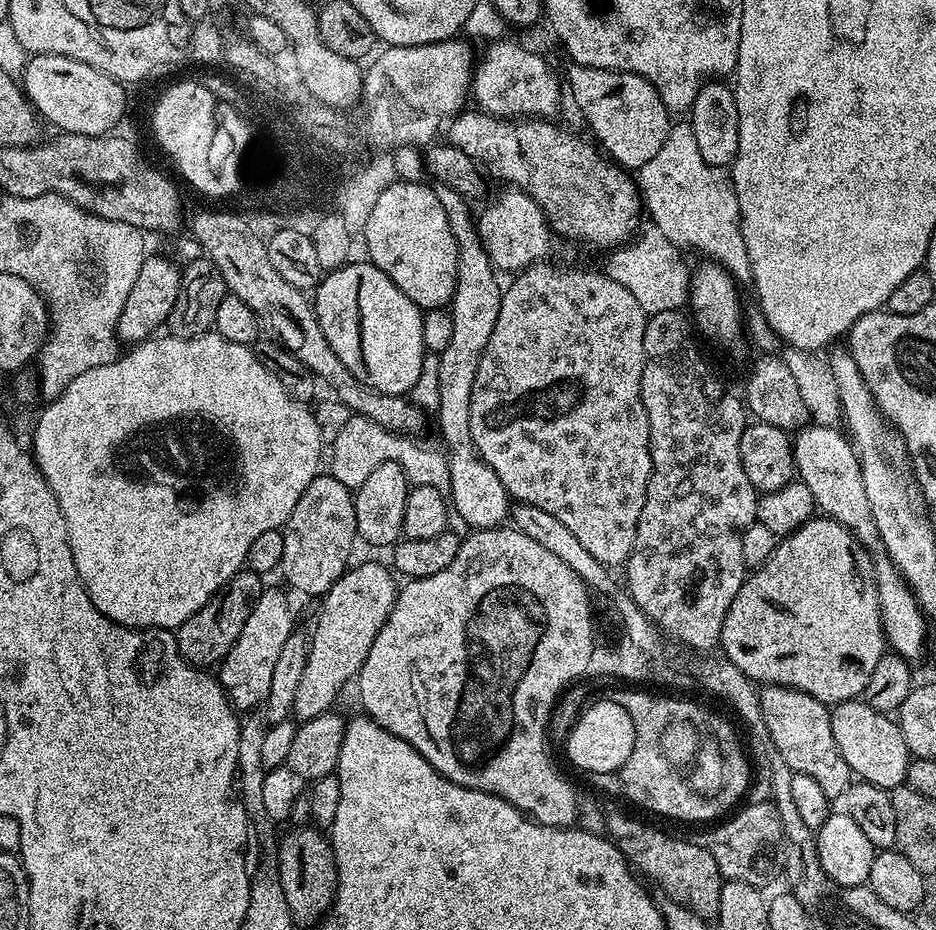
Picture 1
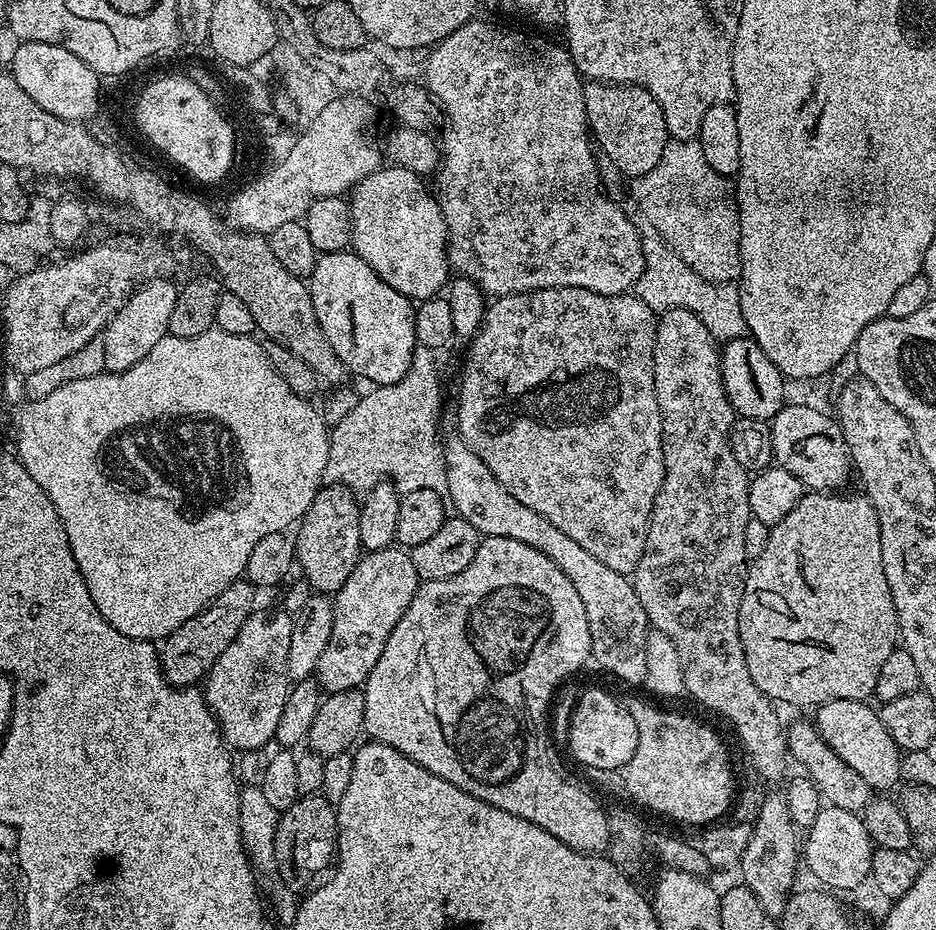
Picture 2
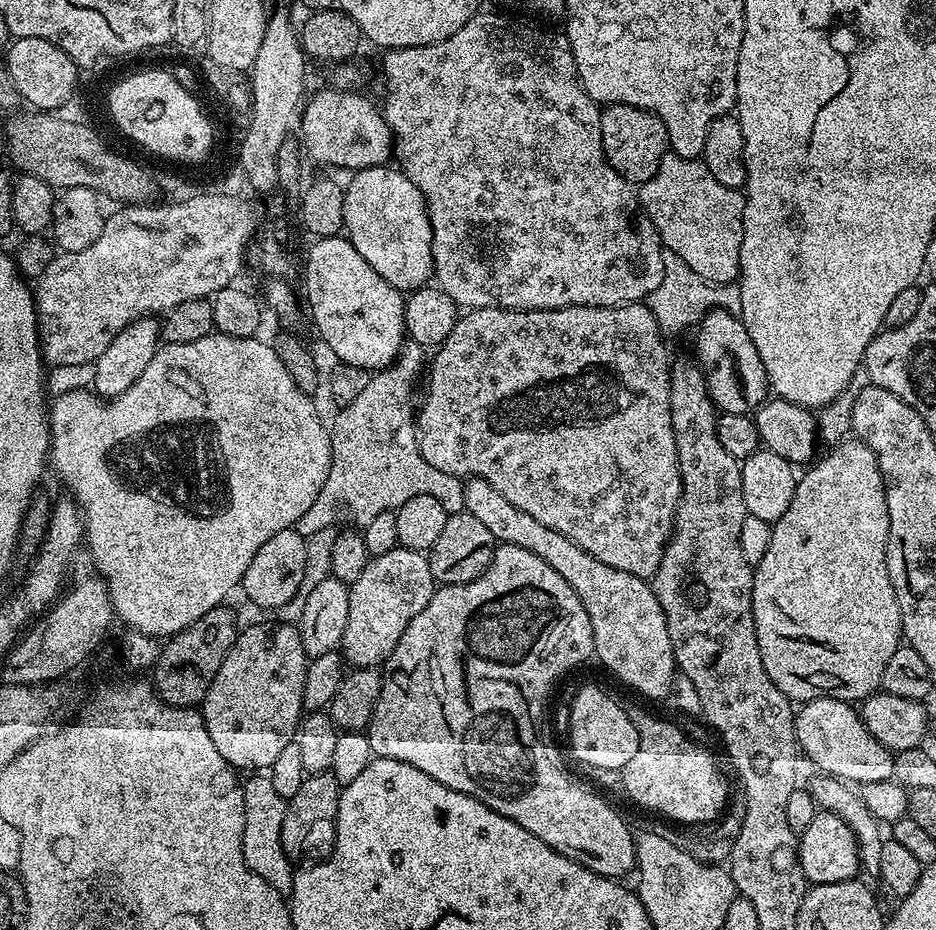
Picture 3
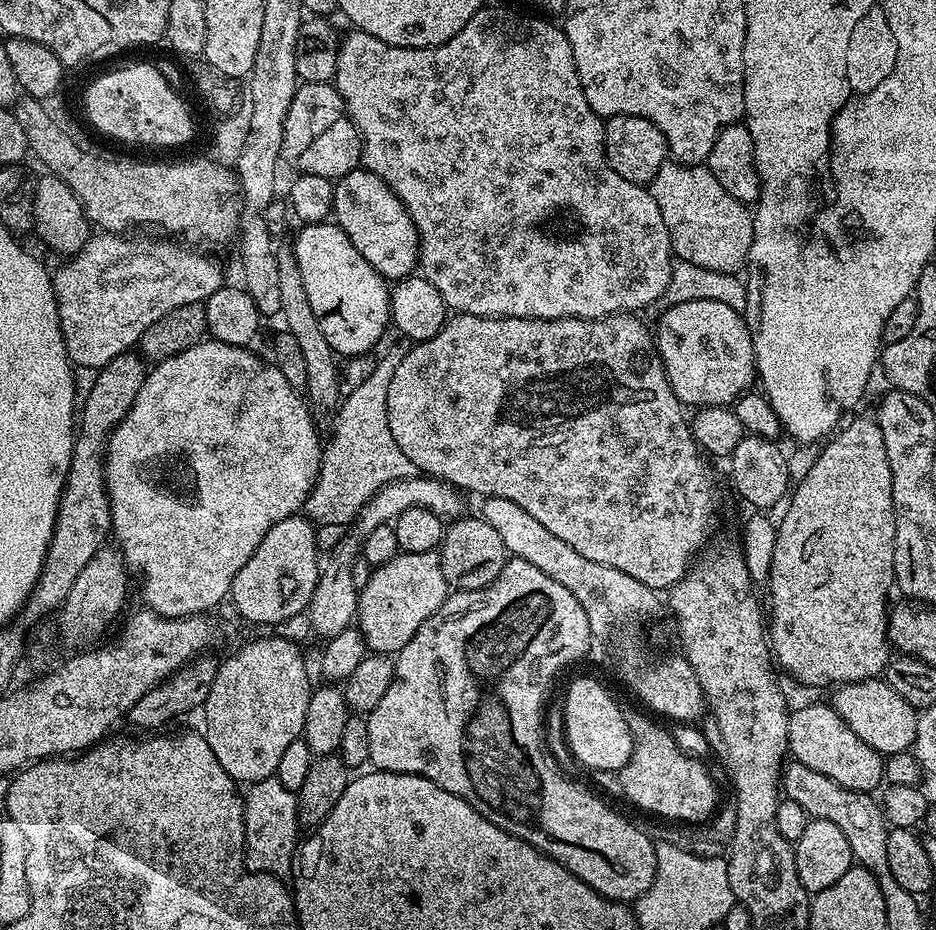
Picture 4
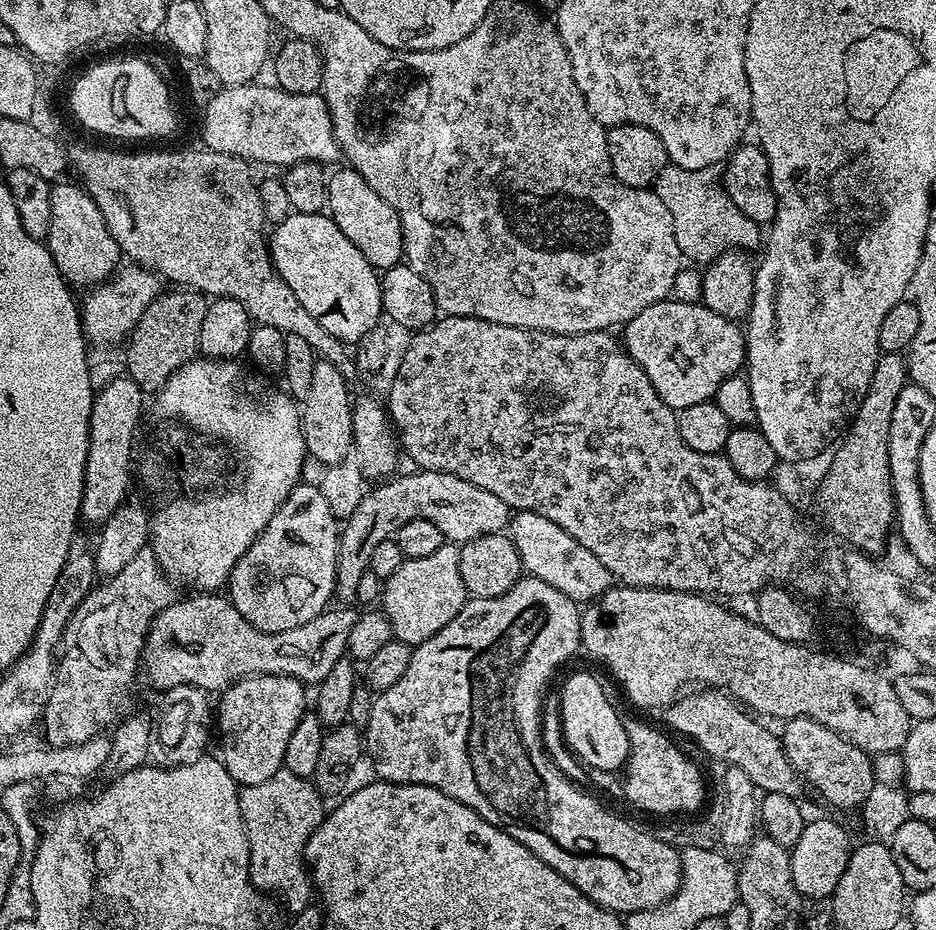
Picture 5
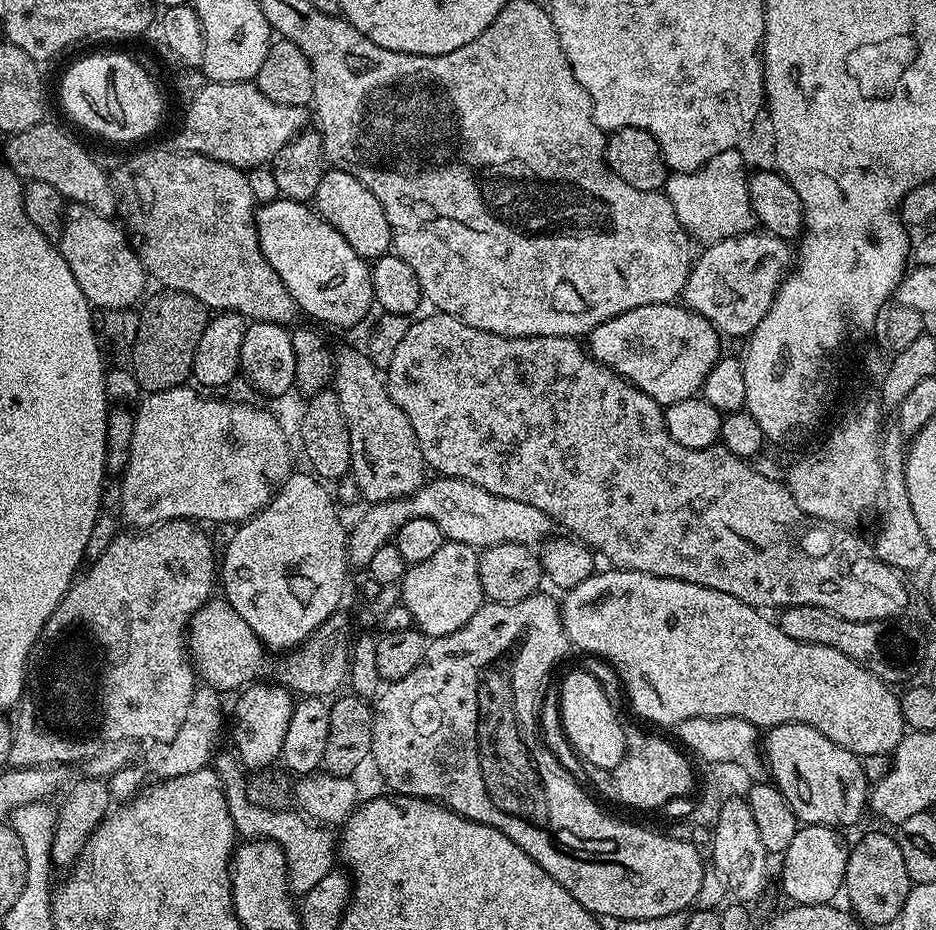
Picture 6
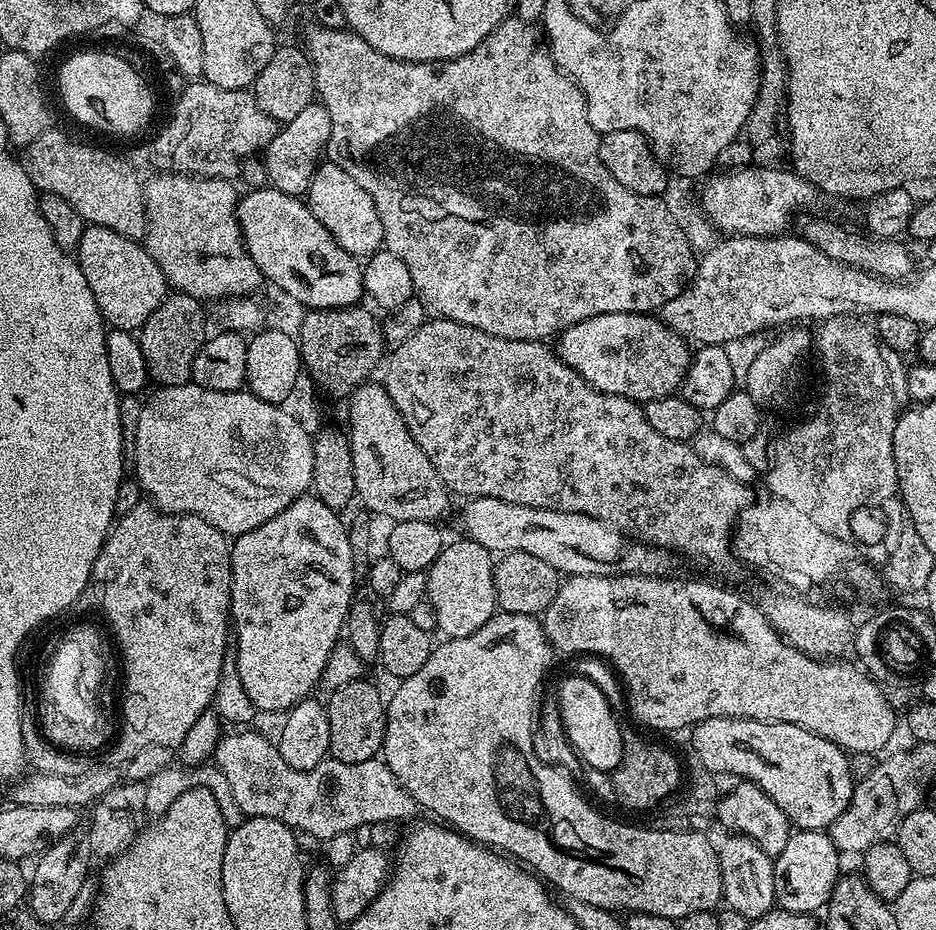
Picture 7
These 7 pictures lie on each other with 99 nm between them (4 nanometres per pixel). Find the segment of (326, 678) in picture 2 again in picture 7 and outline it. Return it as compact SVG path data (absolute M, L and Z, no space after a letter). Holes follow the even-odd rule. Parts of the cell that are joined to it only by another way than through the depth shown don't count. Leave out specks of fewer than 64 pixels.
M459 538L453 542L445 543L444 549L438 554L438 558L428 567L428 591L426 600L432 604L436 615L436 627L440 632L444 631L445 637L466 638L466 634L474 634L491 616L496 615L496 595L494 594L494 556L487 552L478 542L467 538Z

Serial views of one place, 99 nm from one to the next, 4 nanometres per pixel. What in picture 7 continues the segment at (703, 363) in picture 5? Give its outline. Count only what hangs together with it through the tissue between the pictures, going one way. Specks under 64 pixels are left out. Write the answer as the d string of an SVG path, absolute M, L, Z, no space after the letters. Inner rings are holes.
M642 312L598 314L594 318L586 318L559 333L556 342L554 351L562 358L562 362L566 362L566 366L570 366L582 378L586 378L600 392L618 394L622 398L630 398L637 402L673 395L684 381L693 353L689 341L666 327L655 315Z

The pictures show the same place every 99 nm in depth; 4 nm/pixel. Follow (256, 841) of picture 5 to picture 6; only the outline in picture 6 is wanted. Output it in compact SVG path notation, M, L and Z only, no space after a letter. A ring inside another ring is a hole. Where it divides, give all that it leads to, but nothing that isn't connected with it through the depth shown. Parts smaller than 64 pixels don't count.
M221 751L215 757L214 767L220 775L226 794L226 806L230 806L230 818L234 818L237 833L250 840L274 841L286 858L289 889L296 894L308 892L310 886L315 886L320 879L326 878L326 874L334 871L338 860L338 840L333 829L309 820L299 811L287 812L284 806L265 806L252 800L250 784L246 776L244 780L241 762L229 752Z

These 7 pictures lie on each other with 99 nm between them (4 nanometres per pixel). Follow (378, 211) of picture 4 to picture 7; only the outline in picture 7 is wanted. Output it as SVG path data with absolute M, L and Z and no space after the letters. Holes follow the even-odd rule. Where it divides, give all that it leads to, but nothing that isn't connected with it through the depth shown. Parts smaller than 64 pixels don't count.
M322 162L316 167L316 172L310 178L310 186L306 193L308 209L334 234L334 242L342 246L351 256L367 258L375 252L381 251L384 243L384 231L382 230L382 218L378 218L378 210L374 206L374 198L342 170L342 166L331 162Z

